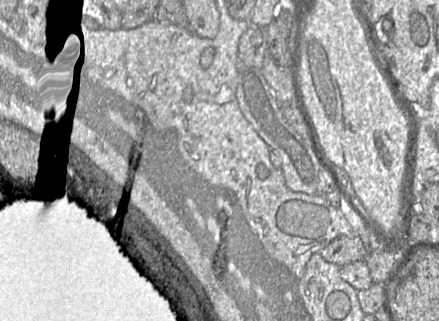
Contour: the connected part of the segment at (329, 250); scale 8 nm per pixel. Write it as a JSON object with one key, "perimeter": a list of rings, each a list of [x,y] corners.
{"perimeter":[[[340,235],[319,253],[326,261],[340,267],[364,260],[368,254],[358,235]]]}

